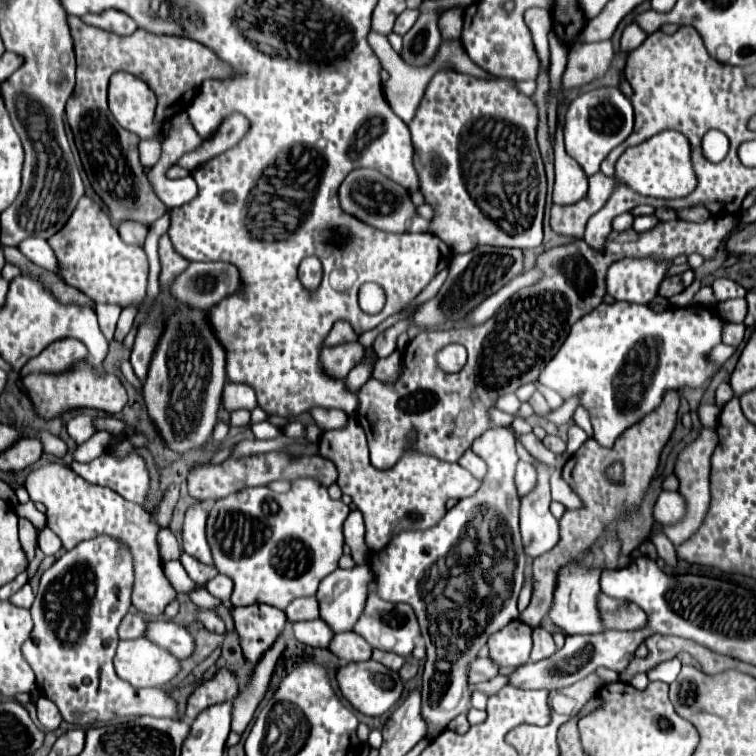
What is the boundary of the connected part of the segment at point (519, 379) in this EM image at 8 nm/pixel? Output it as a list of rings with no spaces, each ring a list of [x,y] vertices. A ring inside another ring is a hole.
[[[723,215],[723,217],[709,217],[705,223],[691,223],[691,221],[667,221],[659,223],[655,229],[647,233],[637,233],[637,231],[623,231],[617,233],[613,231],[607,239],[607,247],[603,253],[593,251],[585,241],[575,241],[563,247],[549,249],[547,253],[539,255],[537,267],[543,269],[545,277],[541,283],[517,291],[499,311],[493,319],[489,319],[483,325],[477,327],[451,327],[451,329],[439,329],[439,331],[421,331],[415,339],[409,341],[409,345],[403,351],[403,369],[393,383],[381,383],[379,379],[371,377],[361,389],[359,389],[359,411],[357,411],[357,423],[365,429],[367,441],[369,441],[369,451],[371,451],[371,463],[377,469],[389,469],[397,463],[397,459],[403,455],[403,449],[407,445],[409,431],[417,431],[417,449],[427,453],[427,455],[437,455],[443,461],[459,461],[461,455],[471,447],[475,437],[483,435],[491,427],[489,419],[489,409],[495,407],[497,399],[505,393],[515,393],[521,385],[525,383],[535,383],[539,379],[539,373],[543,367],[553,359],[553,355],[559,351],[559,347],[565,343],[565,337],[569,335],[573,323],[599,307],[603,303],[603,297],[607,295],[605,287],[605,275],[607,269],[625,257],[631,259],[655,259],[655,261],[673,261],[679,255],[691,255],[699,253],[703,259],[715,257],[719,245],[733,233],[737,227],[737,215]],[[449,343],[461,343],[469,351],[469,359],[465,367],[459,373],[443,373],[437,363],[435,355],[441,347]],[[467,409],[473,413],[473,423],[467,425],[463,433],[455,433],[457,425],[457,413]]]

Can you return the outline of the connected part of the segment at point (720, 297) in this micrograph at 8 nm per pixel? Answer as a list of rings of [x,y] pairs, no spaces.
[[[715,279],[713,291],[715,291],[717,301],[727,301],[727,299],[737,299],[737,297],[747,295],[747,291],[739,283],[735,283],[731,279]]]

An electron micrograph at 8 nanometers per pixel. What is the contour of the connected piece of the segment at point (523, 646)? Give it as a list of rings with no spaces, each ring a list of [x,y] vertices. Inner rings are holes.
[[[511,621],[501,631],[489,637],[489,657],[501,667],[519,667],[529,661],[531,627],[521,621]]]

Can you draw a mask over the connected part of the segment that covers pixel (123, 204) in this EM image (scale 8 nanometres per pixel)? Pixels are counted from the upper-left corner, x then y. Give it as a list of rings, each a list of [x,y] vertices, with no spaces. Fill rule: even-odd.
[[[69,17],[69,27],[75,43],[77,55],[77,85],[67,101],[67,121],[75,135],[75,145],[83,163],[83,169],[89,177],[91,187],[103,199],[109,209],[113,225],[123,221],[137,221],[145,227],[151,227],[159,217],[165,215],[167,207],[157,199],[153,185],[147,177],[147,167],[139,161],[139,137],[131,131],[125,131],[107,107],[107,83],[115,71],[127,71],[141,79],[147,79],[159,99],[155,121],[165,121],[181,111],[185,111],[191,99],[199,93],[199,87],[205,79],[231,79],[237,73],[229,63],[217,59],[217,55],[189,37],[177,35],[157,35],[145,29],[137,29],[133,35],[123,37],[109,33],[99,27],[85,25],[79,17]],[[147,185],[147,209],[139,193]]]

